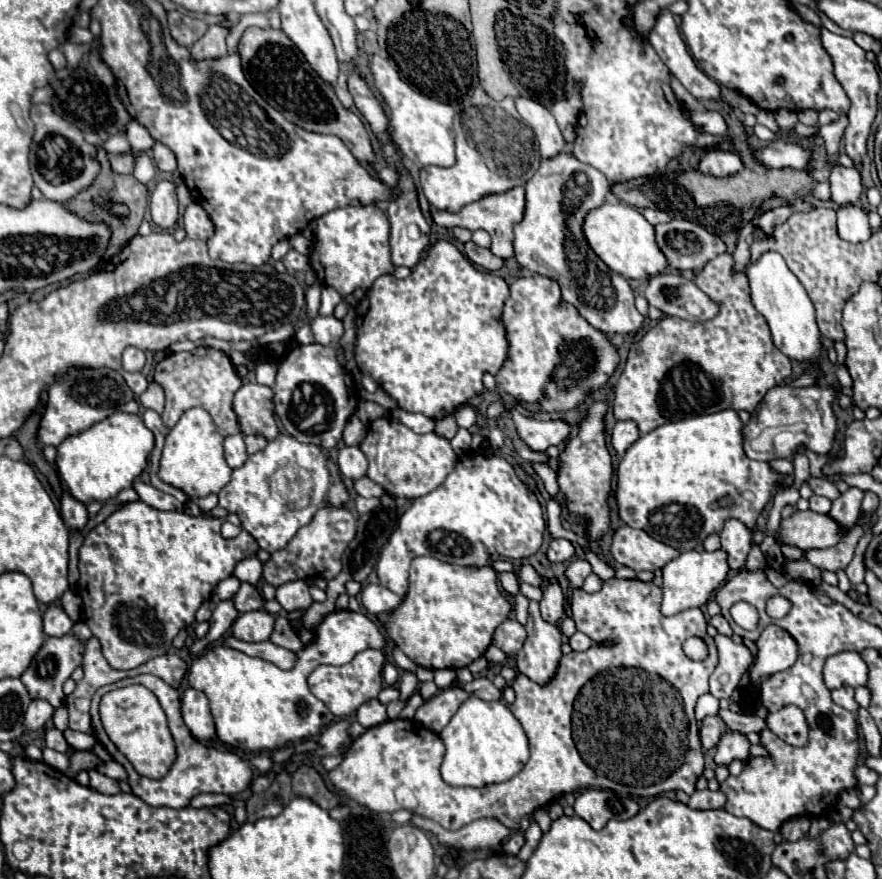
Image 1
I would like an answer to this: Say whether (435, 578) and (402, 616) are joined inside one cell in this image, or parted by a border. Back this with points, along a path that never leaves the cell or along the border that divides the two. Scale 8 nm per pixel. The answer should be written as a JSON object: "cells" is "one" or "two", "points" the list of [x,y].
{"cells":"one","points":[[427,569],[409,606]]}

